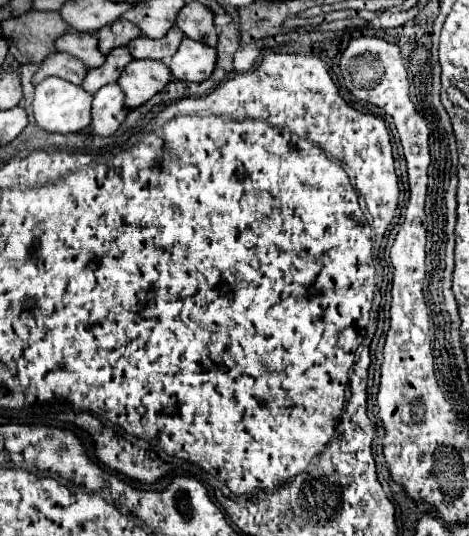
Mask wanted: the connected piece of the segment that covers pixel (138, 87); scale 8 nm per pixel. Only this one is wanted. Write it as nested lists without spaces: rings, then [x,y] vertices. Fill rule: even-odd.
[[[135,59],[125,67],[117,83],[125,91],[125,105],[133,109],[145,105],[153,95],[163,91],[171,77],[173,75],[165,63],[153,59]]]

